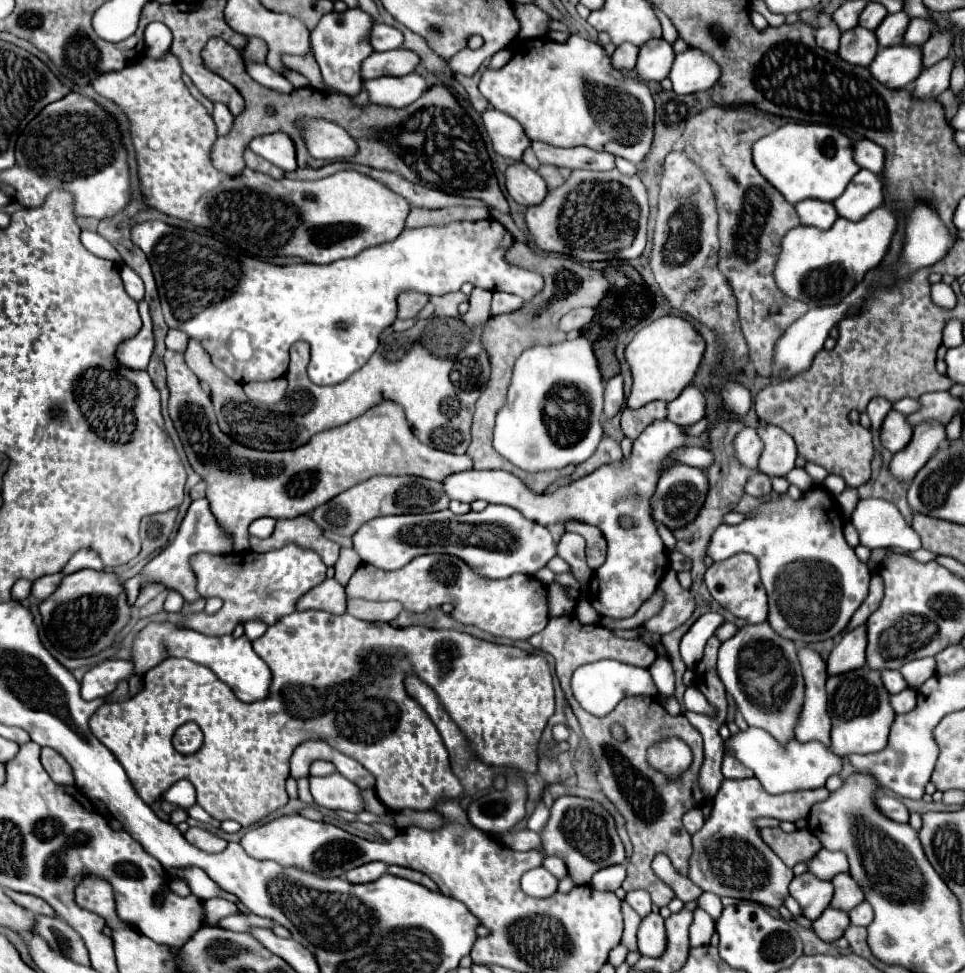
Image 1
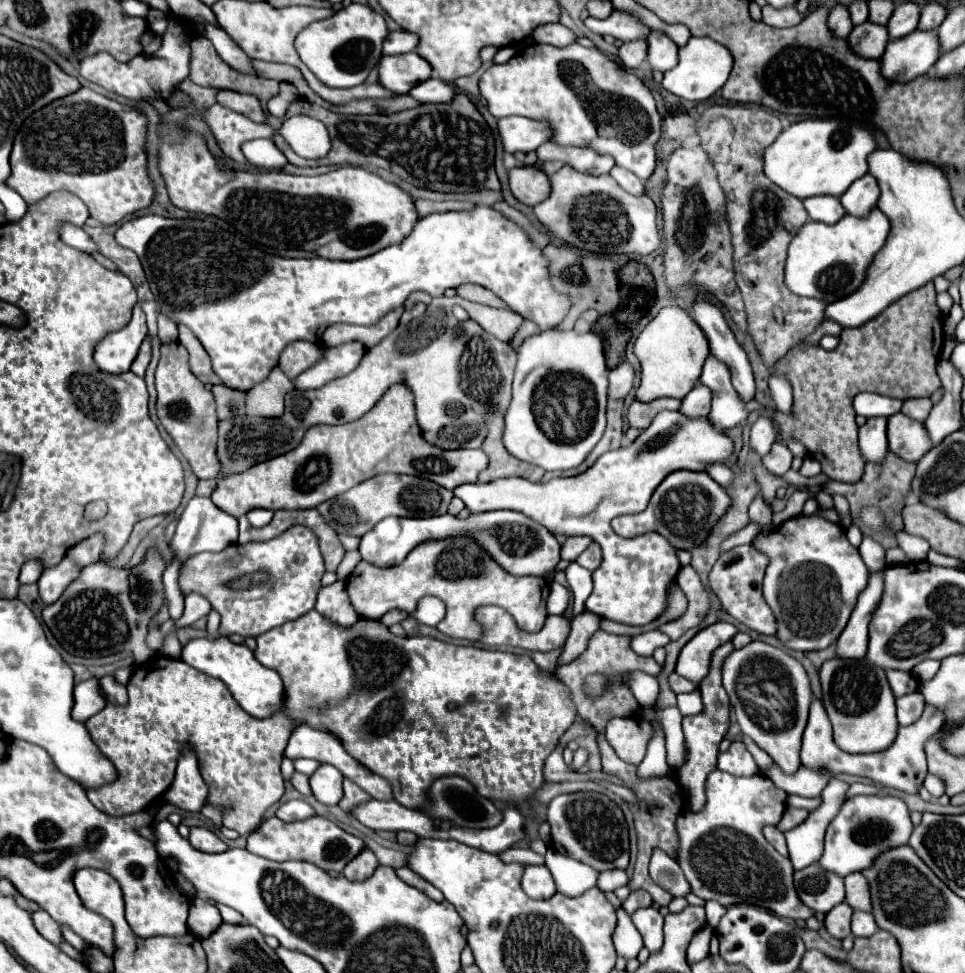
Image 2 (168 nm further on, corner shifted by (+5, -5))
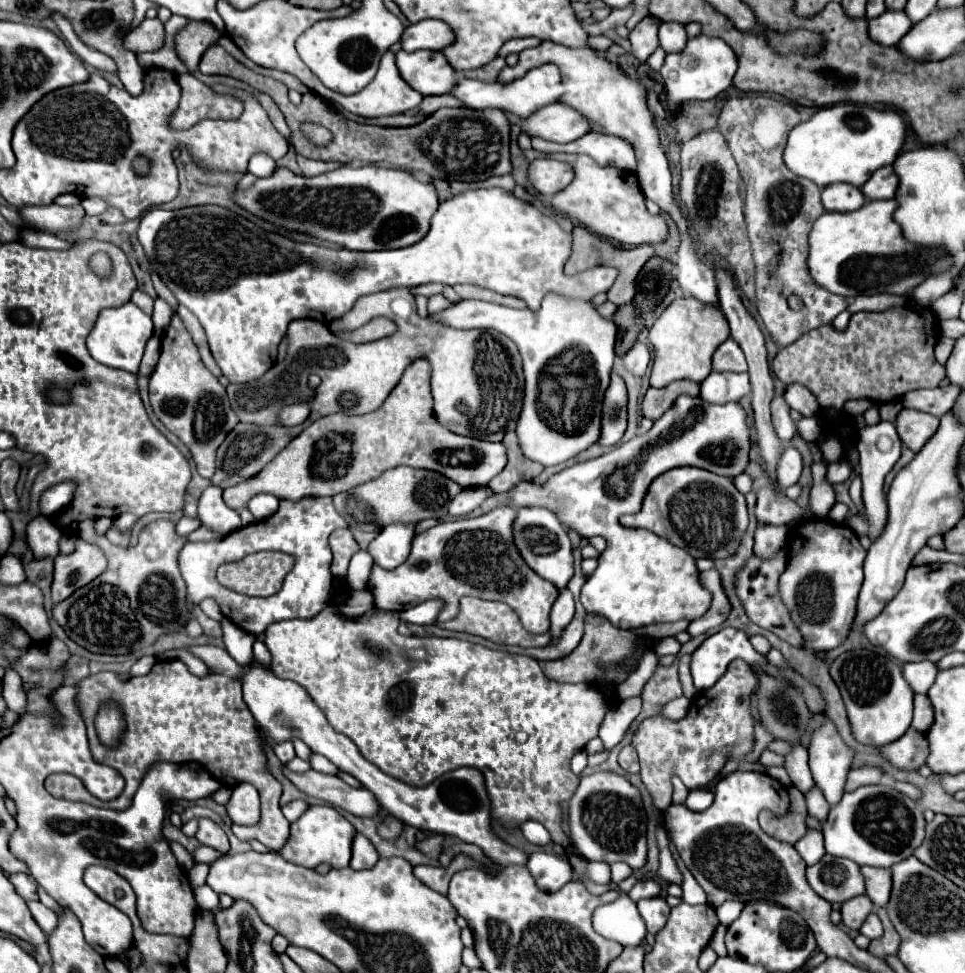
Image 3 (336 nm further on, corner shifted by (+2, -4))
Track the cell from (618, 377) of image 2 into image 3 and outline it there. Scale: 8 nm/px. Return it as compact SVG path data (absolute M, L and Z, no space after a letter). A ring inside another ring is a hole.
M635 343L635 347L623 357L623 363L625 363L625 369L637 377L645 375L647 371L647 365L649 365L649 349L645 343Z

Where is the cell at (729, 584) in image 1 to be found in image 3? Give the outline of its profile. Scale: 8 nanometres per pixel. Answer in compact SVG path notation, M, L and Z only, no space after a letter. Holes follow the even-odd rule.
M777 551L771 559L757 559L757 555L753 553L747 563L735 573L735 593L747 613L747 617L757 623L759 627L763 629L769 629L773 631L779 639L791 643L793 647L801 647L801 635L797 631L797 627L793 625L791 617L789 617L789 611L787 607L783 605L783 601L779 599L779 593L777 593L777 579L779 575L783 573L787 565L787 557L783 551Z

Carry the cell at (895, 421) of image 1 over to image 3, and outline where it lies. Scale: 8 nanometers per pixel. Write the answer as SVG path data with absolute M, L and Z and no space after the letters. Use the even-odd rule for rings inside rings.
M903 409L903 411L899 411L899 419L895 419L895 427L901 437L901 443L907 449L911 449L913 453L919 453L921 447L937 431L939 419L929 413L923 413L923 411Z

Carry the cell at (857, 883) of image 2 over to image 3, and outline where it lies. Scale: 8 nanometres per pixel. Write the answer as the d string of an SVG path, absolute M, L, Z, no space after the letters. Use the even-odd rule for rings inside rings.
M861 867L865 877L865 895L873 901L875 909L885 907L891 891L891 871L877 867Z

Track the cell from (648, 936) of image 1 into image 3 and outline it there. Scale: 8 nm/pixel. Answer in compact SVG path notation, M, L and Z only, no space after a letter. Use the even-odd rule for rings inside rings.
M663 897L641 899L641 901L637 901L637 909L651 935L657 935L657 931L663 929L669 919L669 905L665 903Z

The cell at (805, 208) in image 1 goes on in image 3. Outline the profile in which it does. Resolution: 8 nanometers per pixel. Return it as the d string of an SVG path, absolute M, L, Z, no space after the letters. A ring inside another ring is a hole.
M835 183L821 191L821 203L825 211L849 213L859 209L865 203L865 197L861 195L859 187L853 187L847 183Z

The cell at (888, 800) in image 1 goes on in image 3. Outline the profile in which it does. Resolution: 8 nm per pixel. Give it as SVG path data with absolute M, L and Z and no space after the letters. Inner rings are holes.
M865 785L831 807L827 821L823 823L825 849L829 855L853 859L859 865L869 867L891 867L921 845L925 837L925 819L921 807L907 795L887 787L887 785Z

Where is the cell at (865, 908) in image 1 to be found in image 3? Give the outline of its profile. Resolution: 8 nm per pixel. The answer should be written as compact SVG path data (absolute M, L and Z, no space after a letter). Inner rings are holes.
M875 911L865 919L865 923L859 929L859 933L865 935L865 937L869 937L869 939L877 939L877 937L883 935L883 927L881 927L881 921L879 921L879 917L877 917Z

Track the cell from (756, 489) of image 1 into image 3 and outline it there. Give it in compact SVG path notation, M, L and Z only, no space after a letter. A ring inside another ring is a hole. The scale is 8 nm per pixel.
M757 523L755 529L755 553L759 557L771 557L775 551L783 549L787 539L787 525L767 525Z

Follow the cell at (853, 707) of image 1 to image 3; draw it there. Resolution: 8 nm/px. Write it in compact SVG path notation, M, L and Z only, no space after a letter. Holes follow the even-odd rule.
M867 649L847 651L831 663L829 673L841 691L851 733L857 743L877 747L887 745L897 741L909 729L913 717L913 691L903 679L901 667L887 655Z

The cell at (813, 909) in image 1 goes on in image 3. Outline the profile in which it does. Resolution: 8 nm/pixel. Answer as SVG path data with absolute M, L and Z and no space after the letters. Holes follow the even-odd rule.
M825 855L819 863L807 867L807 881L829 903L843 903L865 893L859 865L833 855Z

